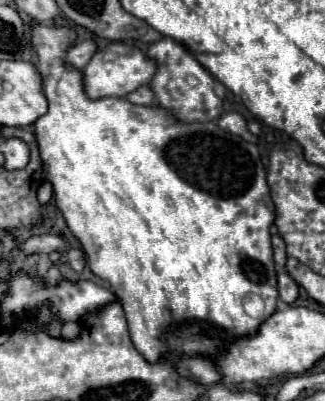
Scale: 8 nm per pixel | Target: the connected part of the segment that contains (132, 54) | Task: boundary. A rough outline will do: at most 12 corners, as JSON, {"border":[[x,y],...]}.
{"border":[[125,43],[99,49],[83,67],[91,99],[147,85],[157,63]]}

